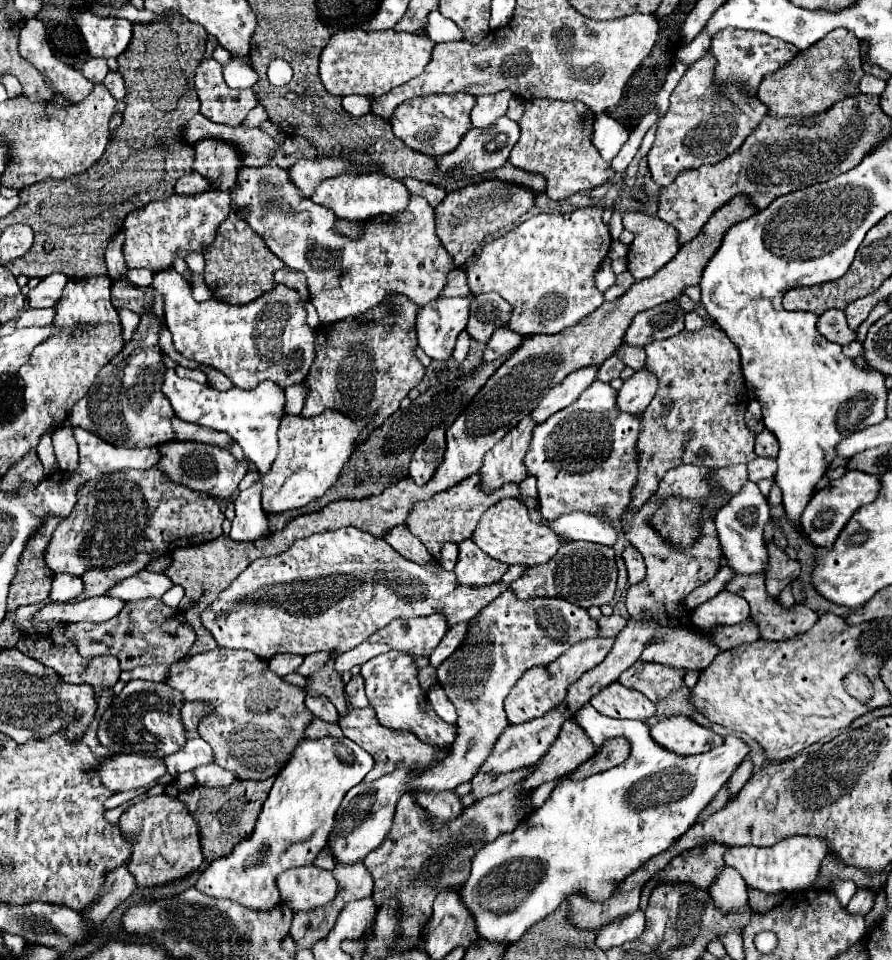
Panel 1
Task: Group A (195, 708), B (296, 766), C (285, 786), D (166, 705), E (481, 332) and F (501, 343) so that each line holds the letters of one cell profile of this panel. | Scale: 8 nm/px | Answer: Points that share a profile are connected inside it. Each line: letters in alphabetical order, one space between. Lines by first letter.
A
B C
D
E
F

